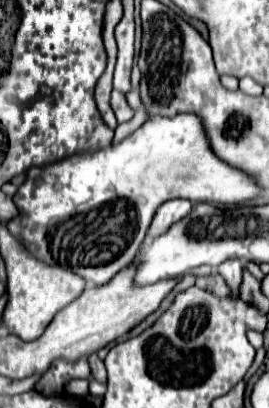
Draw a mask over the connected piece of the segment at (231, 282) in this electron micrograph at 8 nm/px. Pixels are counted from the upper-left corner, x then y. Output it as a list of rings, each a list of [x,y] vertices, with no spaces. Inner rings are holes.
[[[228,259],[218,267],[218,273],[226,279],[226,285],[230,287],[230,295],[238,297],[238,291],[242,285],[242,261]]]

